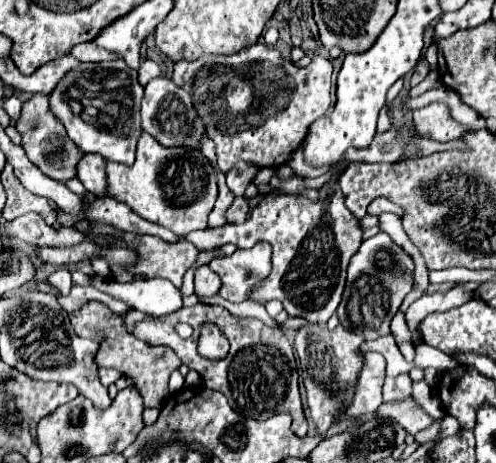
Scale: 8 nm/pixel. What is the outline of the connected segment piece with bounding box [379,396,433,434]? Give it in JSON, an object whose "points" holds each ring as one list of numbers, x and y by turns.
{"points":[[413,396,383,404,379,408,379,414,395,418,399,424,403,424,403,430,407,434,417,434,419,430,425,430,433,424,433,418,415,402]]}

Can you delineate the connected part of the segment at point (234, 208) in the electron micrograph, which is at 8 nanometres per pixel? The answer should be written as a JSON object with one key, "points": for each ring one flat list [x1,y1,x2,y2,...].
{"points":[[245,196,243,198,235,198,235,202,227,210,227,222,243,224,247,220,247,214,249,214,249,200]]}

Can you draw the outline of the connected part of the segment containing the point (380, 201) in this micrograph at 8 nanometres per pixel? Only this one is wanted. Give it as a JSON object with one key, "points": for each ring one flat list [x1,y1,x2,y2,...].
{"points":[[377,198,377,200,373,200,369,204,369,214,379,216,379,214,385,214,385,212,395,212,397,216,403,216,403,210,397,204,393,204,393,202,385,200,385,198]]}

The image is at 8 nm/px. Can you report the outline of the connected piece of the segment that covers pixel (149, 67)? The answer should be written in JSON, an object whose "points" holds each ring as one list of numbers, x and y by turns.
{"points":[[143,60,141,68,139,68,139,84,145,86,149,80,157,78,159,74,161,74,161,68,153,60]]}

